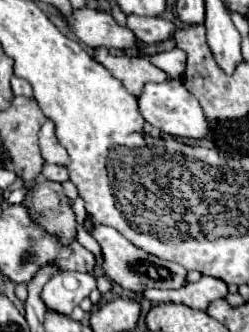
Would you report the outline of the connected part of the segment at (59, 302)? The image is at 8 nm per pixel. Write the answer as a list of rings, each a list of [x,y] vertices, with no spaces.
[[[61,271],[47,281],[47,285],[41,291],[41,297],[47,305],[47,311],[71,315],[73,307],[77,307],[85,297],[89,297],[89,293],[95,287],[97,281],[89,273]]]

